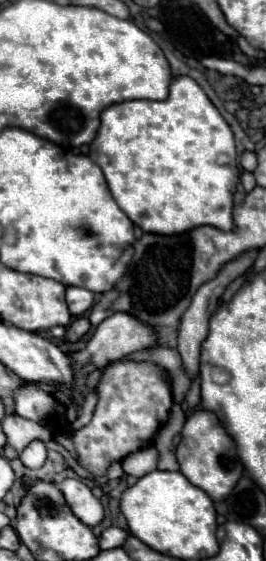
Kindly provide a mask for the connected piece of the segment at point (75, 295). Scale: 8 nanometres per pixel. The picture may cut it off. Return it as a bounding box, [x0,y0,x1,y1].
[67,286,93,316]

